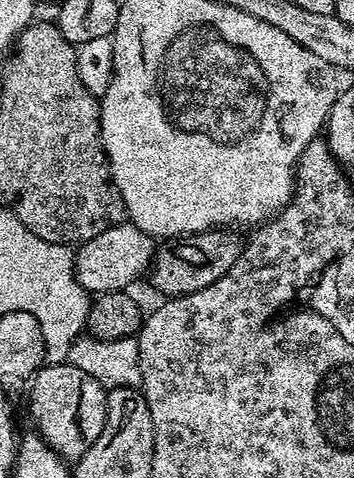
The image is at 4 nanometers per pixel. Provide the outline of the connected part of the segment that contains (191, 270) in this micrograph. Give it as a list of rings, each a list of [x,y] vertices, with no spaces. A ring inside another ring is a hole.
[[[216,227],[198,231],[195,235],[159,242],[154,248],[154,261],[150,264],[148,280],[162,297],[177,297],[208,289],[212,281],[220,281],[220,277],[224,277],[224,273],[228,273],[228,269],[232,269],[232,265],[239,259],[242,241],[234,233],[229,227]]]

